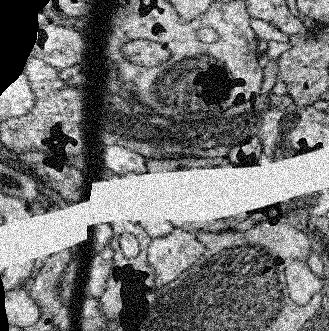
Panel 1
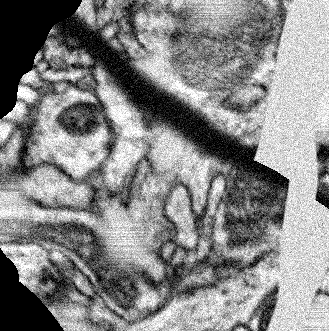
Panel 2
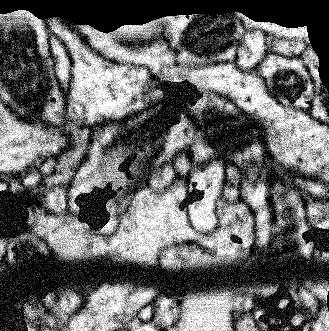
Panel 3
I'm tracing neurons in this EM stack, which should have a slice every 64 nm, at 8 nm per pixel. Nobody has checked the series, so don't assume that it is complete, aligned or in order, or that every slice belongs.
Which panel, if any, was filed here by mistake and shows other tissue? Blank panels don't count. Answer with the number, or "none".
1

